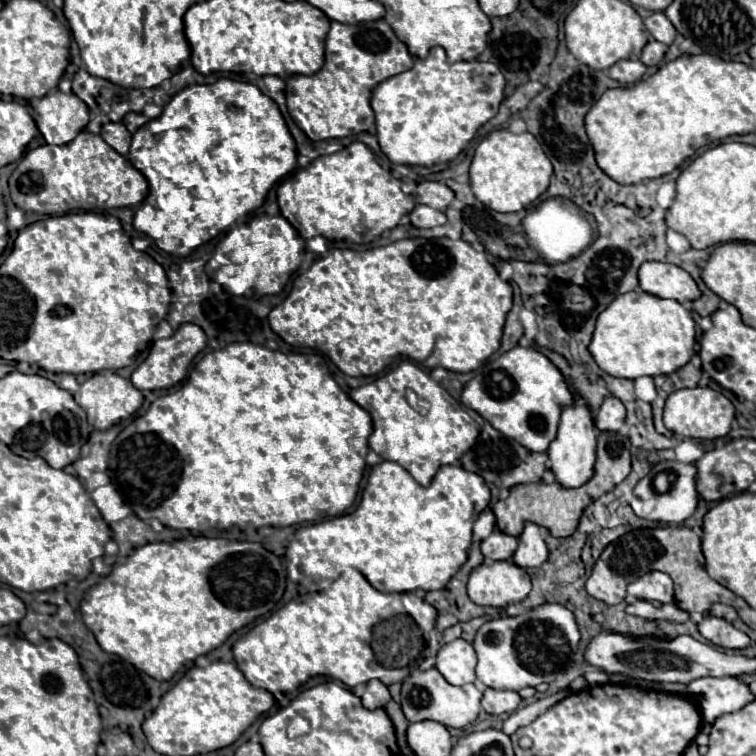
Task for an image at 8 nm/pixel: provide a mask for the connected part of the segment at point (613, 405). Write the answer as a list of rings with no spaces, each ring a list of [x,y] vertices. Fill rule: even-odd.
[[[606,398],[596,416],[596,428],[600,432],[618,432],[626,422],[626,408],[618,398]]]

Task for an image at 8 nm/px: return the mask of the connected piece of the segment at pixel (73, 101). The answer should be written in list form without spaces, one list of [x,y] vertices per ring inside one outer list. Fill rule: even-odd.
[[[54,90],[40,98],[32,112],[38,130],[48,144],[68,144],[88,124],[88,108],[78,96]]]

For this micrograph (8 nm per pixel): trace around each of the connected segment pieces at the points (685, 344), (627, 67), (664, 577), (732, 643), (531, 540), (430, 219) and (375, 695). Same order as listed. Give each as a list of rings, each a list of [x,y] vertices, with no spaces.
[[[642,290],[626,292],[618,296],[596,320],[596,330],[592,336],[592,342],[588,346],[590,354],[594,356],[596,364],[608,372],[614,378],[628,378],[636,380],[640,376],[658,376],[658,374],[672,374],[680,370],[684,364],[690,362],[690,358],[696,354],[696,328],[694,320],[686,308],[676,300],[664,300],[658,296],[652,296]]]
[[[620,60],[610,70],[608,76],[620,84],[634,84],[644,78],[646,66],[640,60]]]
[[[648,572],[628,586],[628,594],[640,600],[658,600],[662,604],[674,602],[674,586],[668,574],[664,572]]]
[[[704,616],[702,622],[698,624],[698,628],[706,640],[712,640],[712,644],[722,646],[722,648],[742,650],[752,644],[752,640],[744,632],[740,632],[738,628],[734,628],[730,622],[722,620],[722,618]]]
[[[528,522],[520,536],[520,544],[512,560],[520,568],[538,568],[546,562],[546,558],[548,558],[548,548],[540,536],[540,528]]]
[[[416,206],[410,212],[410,220],[416,228],[434,228],[446,224],[446,216],[440,210],[434,210],[430,206]]]
[[[370,680],[366,684],[366,692],[362,694],[362,704],[368,710],[376,710],[376,708],[384,708],[388,702],[390,702],[388,688],[380,680]]]

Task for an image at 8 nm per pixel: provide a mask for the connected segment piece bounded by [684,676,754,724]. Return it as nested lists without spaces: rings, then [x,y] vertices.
[[[732,676],[698,678],[688,684],[688,690],[684,694],[694,696],[700,702],[702,718],[708,724],[712,724],[722,714],[744,708],[748,702],[754,700],[752,692],[748,690],[748,684],[744,684]]]

